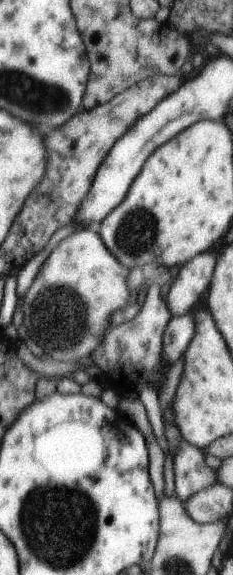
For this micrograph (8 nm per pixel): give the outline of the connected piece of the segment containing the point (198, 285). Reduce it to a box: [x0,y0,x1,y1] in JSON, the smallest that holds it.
[166,251,216,316]

